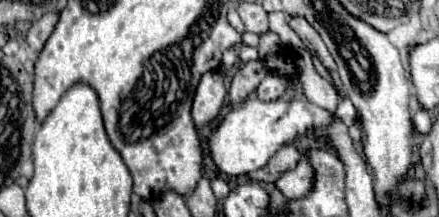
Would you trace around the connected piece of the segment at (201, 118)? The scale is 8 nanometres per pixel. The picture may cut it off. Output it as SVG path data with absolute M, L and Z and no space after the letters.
M216 70L202 74L194 100L192 100L194 124L202 126L202 124L214 120L224 104L224 96L226 96L226 88L224 88L222 74Z

